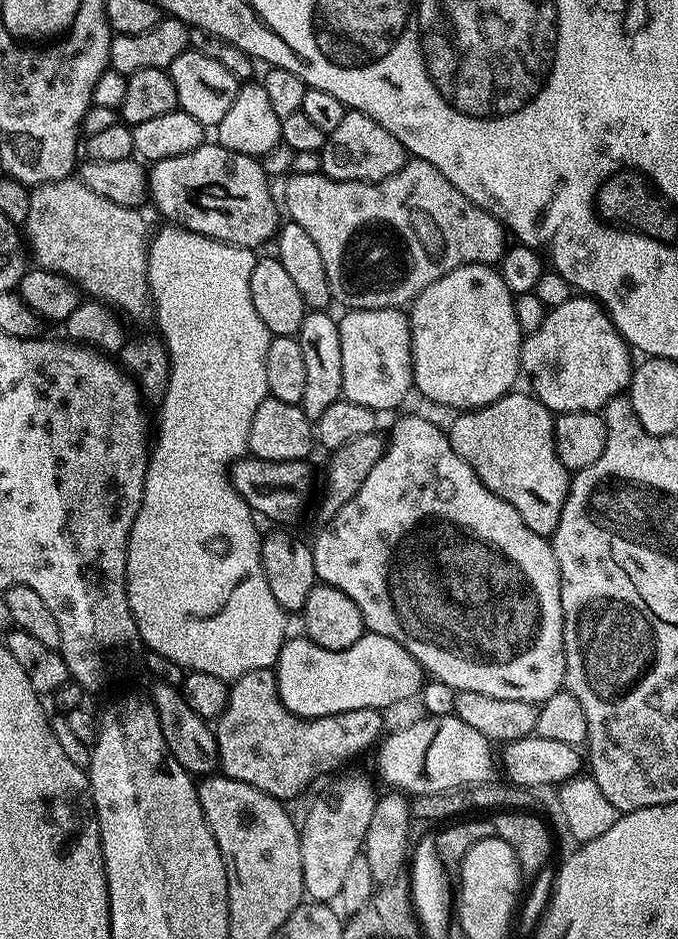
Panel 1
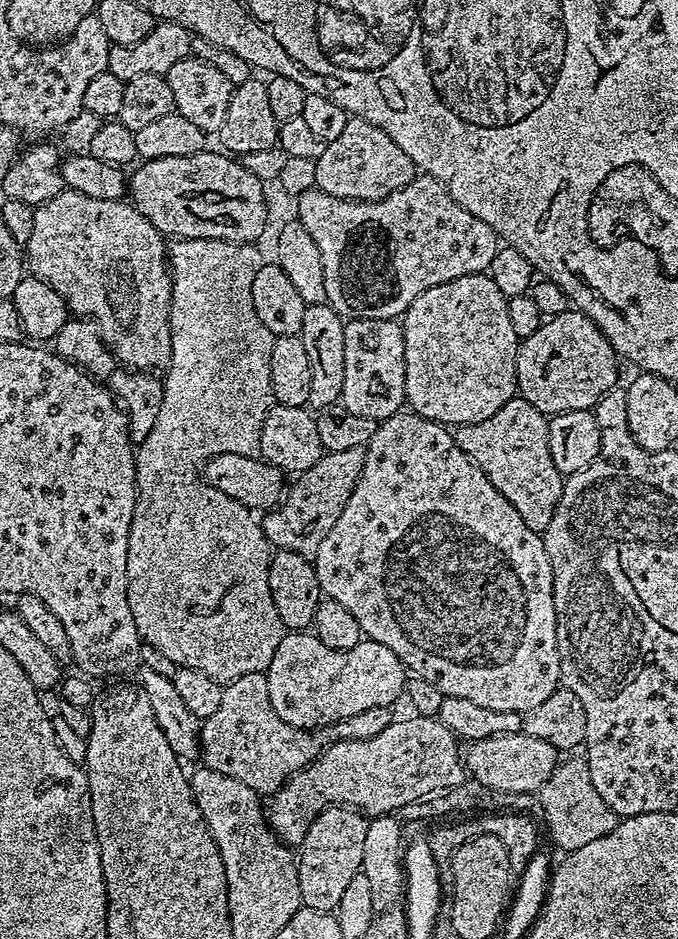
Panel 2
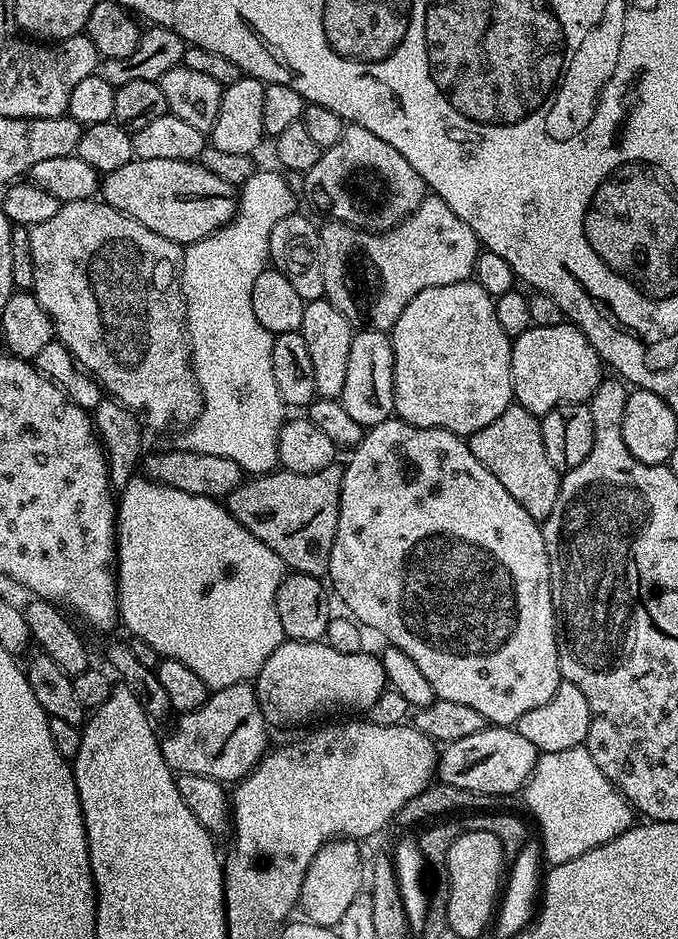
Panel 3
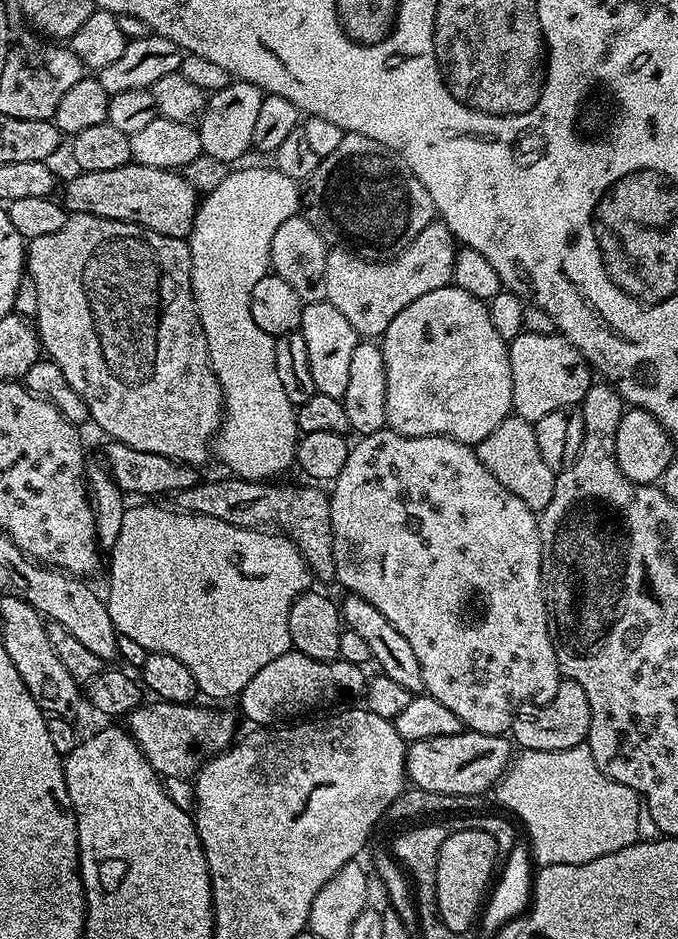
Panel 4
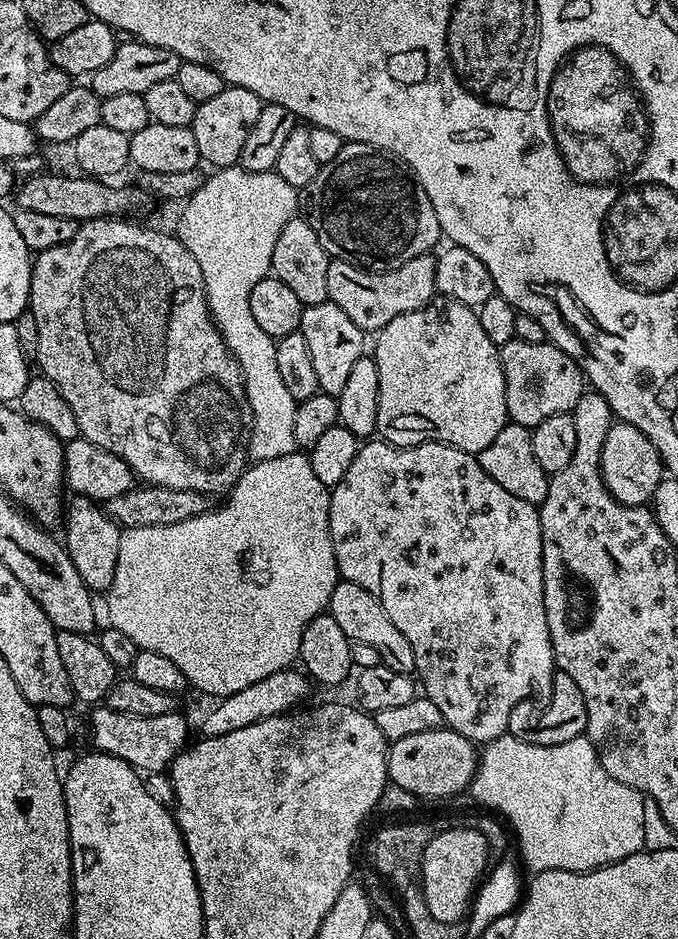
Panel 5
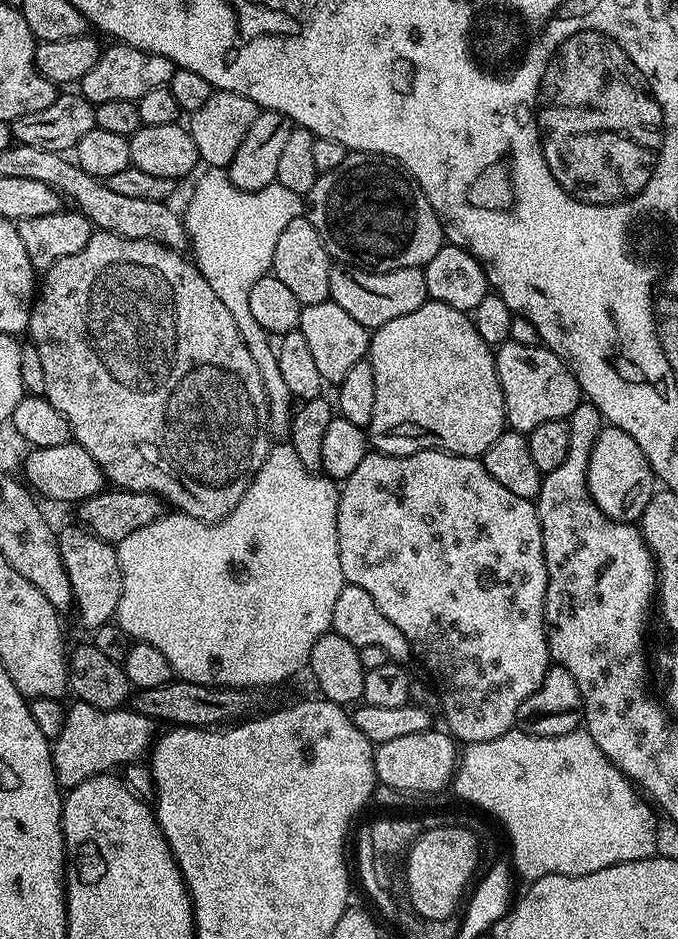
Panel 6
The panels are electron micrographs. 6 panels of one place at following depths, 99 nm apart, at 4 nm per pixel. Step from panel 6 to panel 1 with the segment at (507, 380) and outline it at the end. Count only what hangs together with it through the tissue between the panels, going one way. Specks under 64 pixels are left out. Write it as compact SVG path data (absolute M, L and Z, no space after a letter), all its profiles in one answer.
M583 294L573 295L572 299L562 302L562 306L551 309L545 315L542 326L527 333L520 346L523 375L532 379L531 391L553 414L603 410L615 396L621 395L631 385L634 367L631 355L633 356L633 353L627 341L620 335L603 304Z

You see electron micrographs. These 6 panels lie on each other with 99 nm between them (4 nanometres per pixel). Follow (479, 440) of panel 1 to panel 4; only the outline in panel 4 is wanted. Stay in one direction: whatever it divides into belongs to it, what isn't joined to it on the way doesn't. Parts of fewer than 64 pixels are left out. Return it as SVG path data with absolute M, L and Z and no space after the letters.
M510 414L481 444L475 445L474 451L482 466L486 466L486 470L490 470L490 474L494 474L494 478L498 478L498 482L502 482L502 486L514 494L514 498L522 498L531 512L539 514L546 506L550 506L557 473L546 466L542 453L538 451L533 421Z

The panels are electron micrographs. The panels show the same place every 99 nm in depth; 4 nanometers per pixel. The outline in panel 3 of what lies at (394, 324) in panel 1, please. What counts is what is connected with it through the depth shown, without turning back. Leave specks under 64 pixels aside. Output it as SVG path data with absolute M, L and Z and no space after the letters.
M365 327L353 335L350 359L346 361L346 386L338 397L340 404L365 429L373 428L394 416L394 350L387 331Z

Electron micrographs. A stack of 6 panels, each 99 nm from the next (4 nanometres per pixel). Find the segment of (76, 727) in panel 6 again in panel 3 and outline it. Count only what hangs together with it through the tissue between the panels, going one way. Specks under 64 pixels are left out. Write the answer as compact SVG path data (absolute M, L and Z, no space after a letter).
M251 683L217 688L198 710L179 713L172 733L160 741L162 758L173 773L189 772L221 782L239 782L269 751L270 726L258 706L256 689Z

